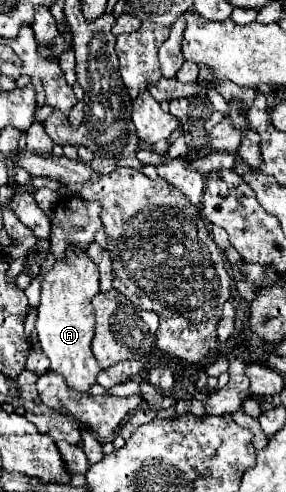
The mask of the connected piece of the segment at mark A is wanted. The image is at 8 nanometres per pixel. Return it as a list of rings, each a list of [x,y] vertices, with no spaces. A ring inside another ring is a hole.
[[[68,248],[66,260],[56,262],[54,268],[42,278],[42,300],[36,320],[40,346],[50,360],[50,370],[60,374],[72,390],[82,394],[96,384],[96,376],[102,370],[90,348],[96,324],[90,304],[94,294],[98,294],[98,268],[86,252],[74,254],[74,250]]]

